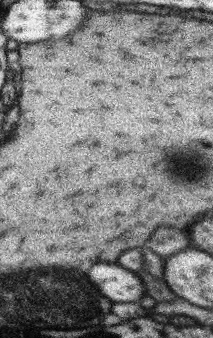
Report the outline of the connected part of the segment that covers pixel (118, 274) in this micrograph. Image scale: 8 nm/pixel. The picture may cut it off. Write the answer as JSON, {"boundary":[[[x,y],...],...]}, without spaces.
{"boundary":[[[95,264],[87,278],[113,303],[136,304],[146,295],[145,285],[133,271],[115,264]]]}

